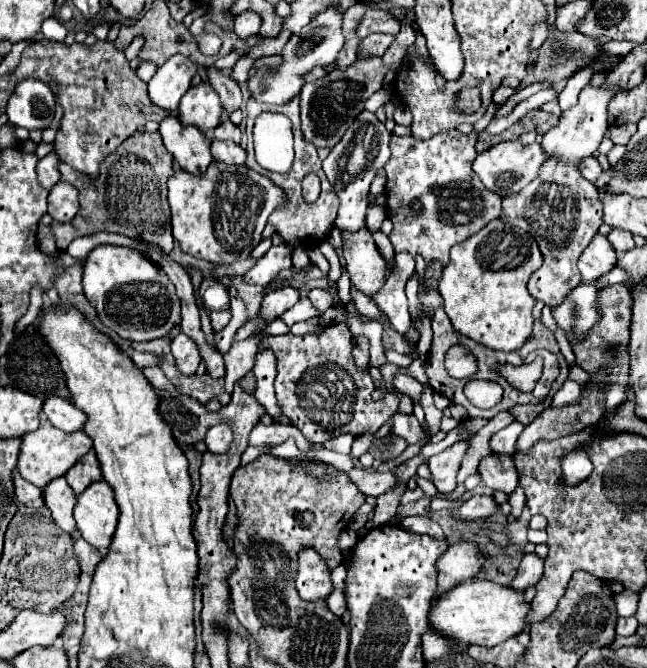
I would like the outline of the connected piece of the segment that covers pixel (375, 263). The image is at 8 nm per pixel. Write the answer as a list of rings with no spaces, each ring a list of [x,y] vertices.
[[[361,228],[359,232],[341,232],[341,236],[345,268],[351,282],[367,296],[373,296],[391,274],[387,270],[387,262],[379,254],[377,244],[367,228]]]

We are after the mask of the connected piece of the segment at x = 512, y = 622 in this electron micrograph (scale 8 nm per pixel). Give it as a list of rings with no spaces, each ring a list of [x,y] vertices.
[[[469,580],[457,584],[457,588],[451,588],[431,602],[429,626],[449,640],[479,646],[497,646],[499,642],[525,630],[525,616],[529,610],[531,604],[525,604],[523,592],[487,580]]]

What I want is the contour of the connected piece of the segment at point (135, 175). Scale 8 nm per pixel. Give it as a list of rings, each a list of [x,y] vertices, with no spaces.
[[[135,132],[133,136],[129,136],[113,154],[109,154],[99,168],[99,176],[97,180],[89,180],[89,176],[85,176],[83,172],[77,172],[75,168],[71,168],[69,164],[61,164],[61,180],[73,184],[79,190],[79,214],[73,218],[77,220],[77,232],[73,224],[61,224],[61,222],[51,222],[51,230],[57,238],[57,248],[65,250],[69,246],[71,240],[75,240],[75,236],[87,236],[87,234],[97,234],[101,230],[107,232],[117,232],[117,234],[125,234],[131,238],[141,238],[147,242],[155,242],[159,244],[167,254],[173,250],[173,234],[171,234],[171,212],[169,212],[169,202],[167,202],[167,180],[169,176],[175,174],[173,168],[173,156],[167,152],[167,148],[163,146],[161,134],[159,132]]]

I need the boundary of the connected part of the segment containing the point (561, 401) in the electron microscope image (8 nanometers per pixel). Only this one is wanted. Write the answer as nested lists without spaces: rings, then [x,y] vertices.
[[[567,378],[565,384],[563,384],[563,388],[555,394],[551,406],[561,408],[561,406],[565,406],[565,404],[573,404],[573,402],[579,400],[579,394],[581,394],[581,386],[579,386],[575,380],[569,380],[569,378]]]

